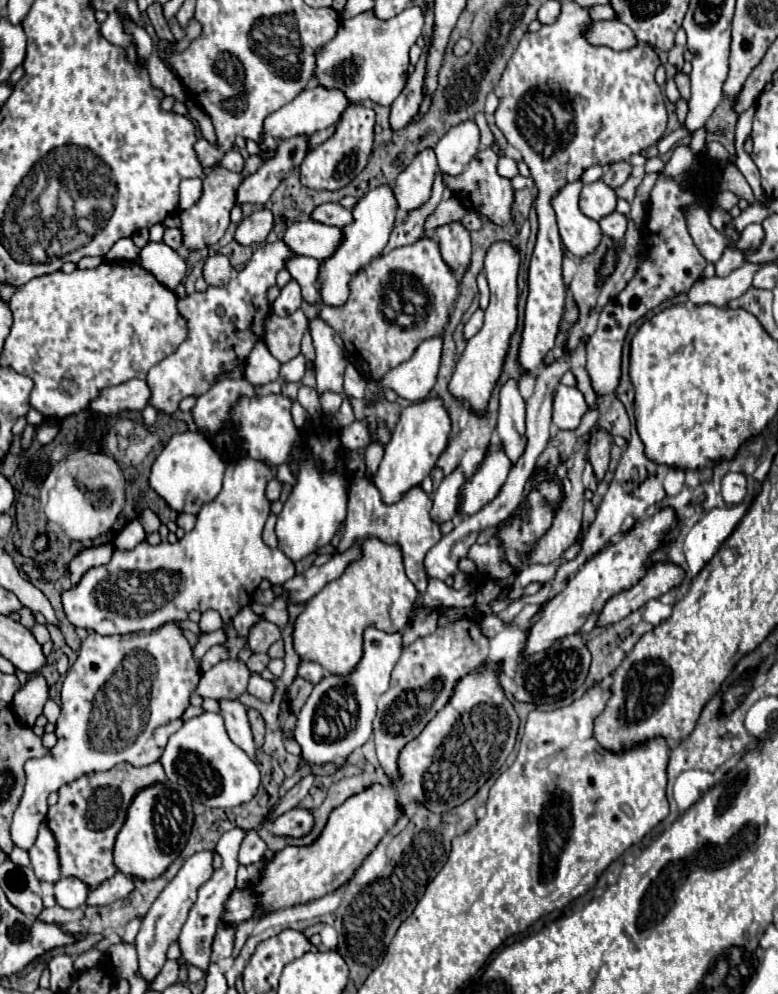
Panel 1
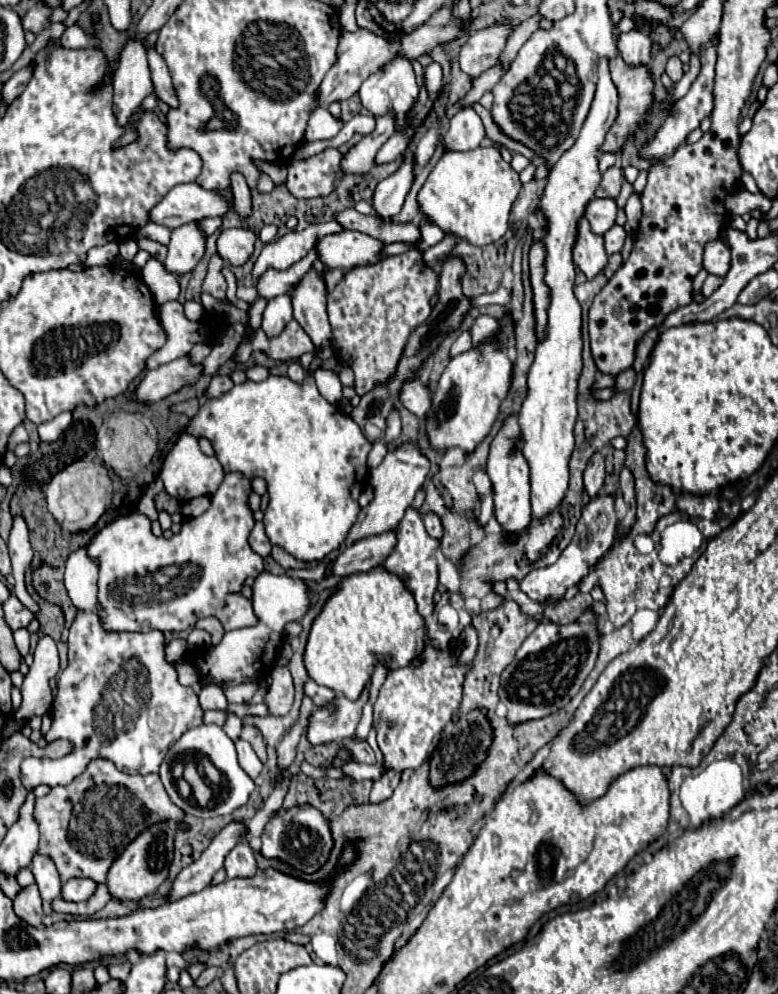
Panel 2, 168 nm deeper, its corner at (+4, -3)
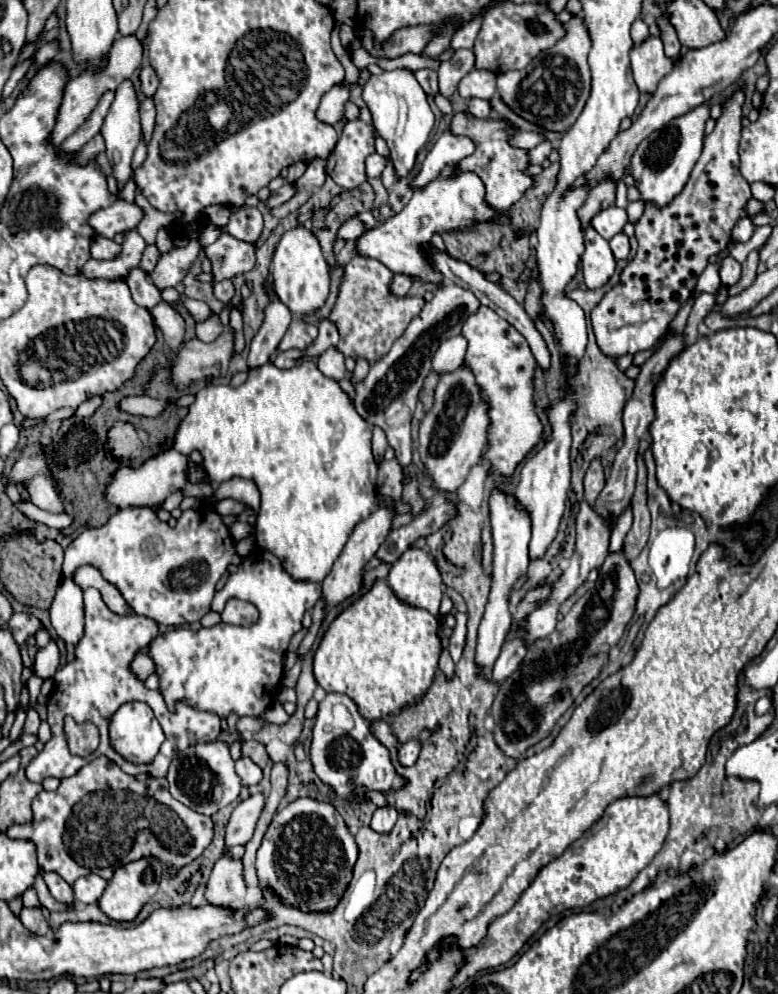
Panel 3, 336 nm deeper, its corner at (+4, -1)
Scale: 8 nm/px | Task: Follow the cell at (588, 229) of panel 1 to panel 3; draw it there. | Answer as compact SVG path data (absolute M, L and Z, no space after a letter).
M592 227L586 229L584 241L586 241L586 251L582 255L584 283L588 289L596 289L608 283L608 279L614 275L616 259L610 251L608 241L600 237Z

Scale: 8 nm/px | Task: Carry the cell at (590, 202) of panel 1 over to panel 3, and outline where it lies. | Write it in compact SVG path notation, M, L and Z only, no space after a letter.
M612 205L604 211L600 211L594 219L592 219L592 227L604 237L604 239L612 239L612 235L618 235L622 233L624 225L628 223L628 217L626 217L626 211Z

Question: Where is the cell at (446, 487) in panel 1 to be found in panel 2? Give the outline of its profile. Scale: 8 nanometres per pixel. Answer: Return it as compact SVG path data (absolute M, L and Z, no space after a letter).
M426 513L424 515L424 525L426 525L426 531L430 537L434 539L440 539L442 533L444 533L444 527L442 527L442 521L436 513Z

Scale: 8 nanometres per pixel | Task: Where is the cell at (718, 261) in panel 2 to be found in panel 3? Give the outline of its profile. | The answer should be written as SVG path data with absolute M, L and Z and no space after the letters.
M726 259L726 261L720 265L722 285L726 285L726 287L736 285L736 283L740 281L740 275L742 275L742 265L740 265L736 259Z

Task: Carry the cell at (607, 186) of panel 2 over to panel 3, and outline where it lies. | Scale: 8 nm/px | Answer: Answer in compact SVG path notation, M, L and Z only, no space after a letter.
M604 181L590 189L588 199L584 201L584 207L580 207L580 211L578 211L580 223L584 223L584 229L590 225L594 215L598 215L602 209L608 209L610 205L614 205L614 191L616 191L616 185L612 181Z

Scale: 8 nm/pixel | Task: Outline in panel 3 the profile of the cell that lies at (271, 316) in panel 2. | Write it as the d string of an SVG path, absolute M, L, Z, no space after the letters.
M272 301L266 307L264 325L260 327L260 331L256 333L256 337L250 343L248 369L262 367L264 363L270 361L270 355L278 349L278 343L284 337L290 321L292 321L292 315L284 303Z

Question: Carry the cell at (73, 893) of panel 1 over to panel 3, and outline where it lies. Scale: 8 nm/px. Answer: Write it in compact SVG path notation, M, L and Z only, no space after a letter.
M88 875L88 877L80 877L74 883L74 897L76 901L82 903L96 903L100 899L100 895L104 893L108 881L104 881L98 875Z

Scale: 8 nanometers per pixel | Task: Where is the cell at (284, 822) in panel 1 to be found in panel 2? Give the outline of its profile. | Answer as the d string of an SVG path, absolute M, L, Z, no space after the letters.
M300 805L300 807L288 809L280 817L274 817L272 821L268 821L262 833L262 855L264 857L278 857L304 873L312 873L320 865L324 865L330 849L332 849L332 837L330 837L328 821L318 809L310 805Z

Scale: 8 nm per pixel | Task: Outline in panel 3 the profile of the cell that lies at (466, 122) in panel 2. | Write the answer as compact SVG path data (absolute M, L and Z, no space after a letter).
M470 99L468 111L470 111L474 117L480 117L480 119L490 119L490 115L492 115L490 101L486 101L486 99Z

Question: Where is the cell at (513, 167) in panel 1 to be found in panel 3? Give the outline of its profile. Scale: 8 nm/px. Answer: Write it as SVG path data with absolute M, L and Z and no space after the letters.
M550 141L540 143L538 147L534 147L534 149L530 151L530 159L532 159L532 163L534 163L534 165L540 165L540 163L550 155L550 151L552 151L552 143L550 143Z

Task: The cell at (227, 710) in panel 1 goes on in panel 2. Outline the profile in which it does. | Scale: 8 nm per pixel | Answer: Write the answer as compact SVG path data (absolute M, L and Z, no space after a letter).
M244 739L234 741L234 745L236 745L236 753L238 753L238 761L240 761L242 769L244 769L252 779L256 779L256 777L260 775L260 771L262 771L262 761L256 757L252 745L248 745L248 741L244 741Z

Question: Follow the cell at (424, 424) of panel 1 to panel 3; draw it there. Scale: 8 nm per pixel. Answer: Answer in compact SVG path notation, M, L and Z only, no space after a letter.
M382 507L382 509L374 511L368 519L364 519L364 521L360 521L360 523L356 525L356 529L354 529L354 533L350 535L350 539L348 539L344 551L342 551L340 557L336 559L332 571L330 571L330 573L326 575L326 579L322 581L322 599L324 599L324 603L326 603L326 607L324 607L326 611L330 611L332 607L340 605L342 601L346 601L348 597L352 597L354 593L360 591L360 587L362 587L362 575L364 575L364 565L376 555L378 547L380 547L380 545L384 543L384 539L388 537L390 527L392 527L392 519L394 519L394 515L392 515L386 507Z

